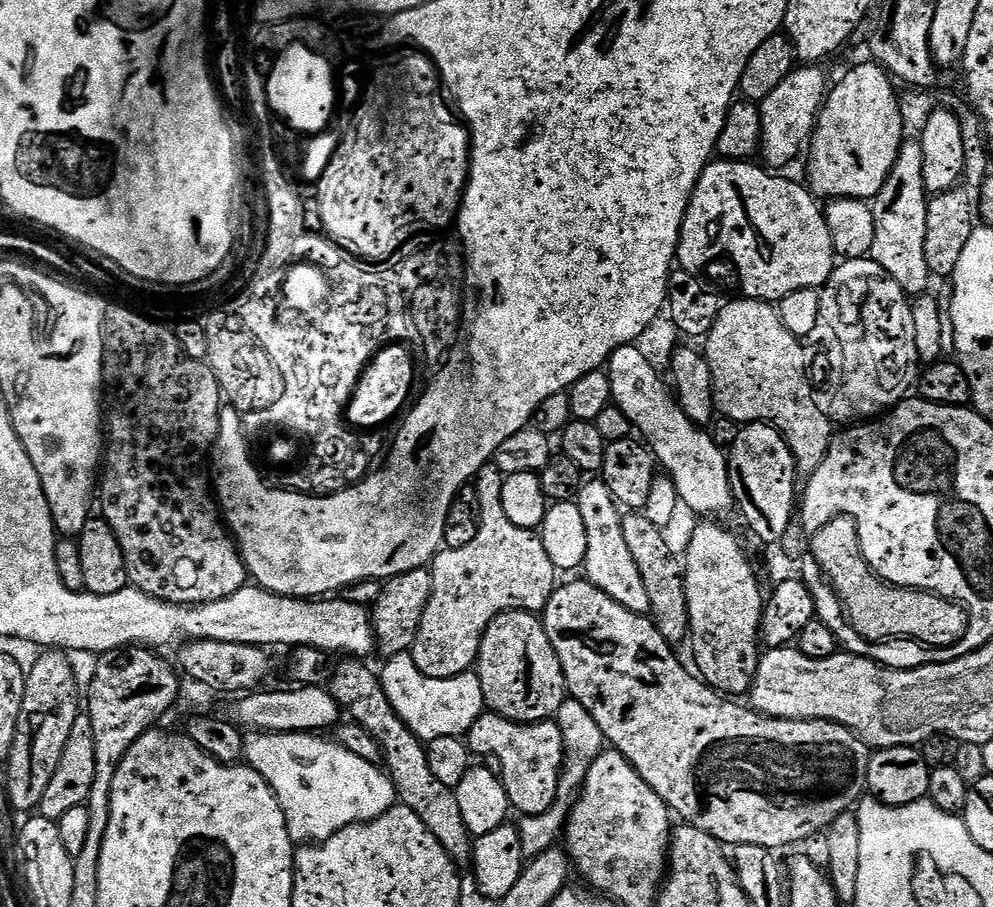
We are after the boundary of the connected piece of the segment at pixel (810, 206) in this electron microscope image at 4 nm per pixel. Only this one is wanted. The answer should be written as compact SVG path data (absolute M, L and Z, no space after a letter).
M716 158L705 166L682 222L676 247L679 267L700 276L700 264L708 264L712 271L711 279L717 285L725 284L732 294L745 300L778 302L786 298L786 294L794 294L794 290L823 289L832 277L838 257L821 201L805 185L796 185L757 164L747 160Z

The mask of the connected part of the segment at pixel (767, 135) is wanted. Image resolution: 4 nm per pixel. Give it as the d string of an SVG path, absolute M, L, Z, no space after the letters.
M796 66L792 73L766 98L759 101L762 114L762 138L760 139L759 155L764 156L763 163L769 169L779 170L790 161L801 155L800 147L809 143L811 134L816 128L816 120L820 116L820 109L830 91L829 85L824 85L824 72L820 66Z

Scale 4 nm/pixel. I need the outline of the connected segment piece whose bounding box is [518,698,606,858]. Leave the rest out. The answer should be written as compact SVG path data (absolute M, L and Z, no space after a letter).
M565 698L562 706L558 706L554 722L562 734L564 743L564 766L560 774L560 785L556 788L556 798L549 803L548 808L537 816L524 816L519 821L520 837L522 838L522 850L525 857L531 858L549 852L561 839L562 833L568 823L568 814L572 811L572 805L580 791L584 787L584 779L590 770L590 766L605 751L606 741L602 730L598 730L598 722L590 718L590 710L582 706L582 702L571 698Z

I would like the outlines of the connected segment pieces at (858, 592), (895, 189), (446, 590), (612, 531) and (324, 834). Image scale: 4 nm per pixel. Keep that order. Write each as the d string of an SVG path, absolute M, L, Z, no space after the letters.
M840 520L812 535L810 552L811 548L811 559L817 566L826 568L822 572L828 576L826 578L822 572L818 572L818 578L838 602L844 624L866 646L892 648L902 642L912 642L926 652L948 652L966 640L964 616L960 616L956 608L934 598L878 588L878 578L868 570L864 560L860 530L852 524L852 520Z
M905 139L882 190L875 200L871 201L876 223L871 259L876 260L878 266L882 266L882 270L886 270L886 274L890 274L890 278L894 278L894 282L898 282L898 286L902 286L902 290L910 298L925 295L929 291L930 273L926 266L926 210L929 199L930 193L926 190L922 178L922 146L919 139Z
M485 503L482 512L478 538L474 538L470 546L445 547L437 552L430 565L432 574L430 602L426 602L426 610L422 614L416 640L410 649L414 666L418 666L418 670L422 670L422 674L430 678L454 678L463 672L473 671L482 646L482 638L490 622L494 622L498 614L543 613L552 593L558 587L558 573L554 562L550 562L550 557L546 554L546 546L542 546L539 535L533 529L514 526L514 522L510 522L510 518L506 518L495 503Z
M592 478L585 483L574 503L578 510L582 510L582 519L586 521L586 558L583 575L591 584L610 594L614 602L626 606L626 610L647 613L649 599L646 598L645 586L634 566L634 558L631 557L630 550L626 550L626 538L622 538L620 521L622 512L612 492L605 486L603 479Z
M257 732L244 737L244 760L272 788L282 806L288 833L293 842L323 842L338 830L351 824L364 824L389 812L397 803L396 791L387 771L380 764L366 762L358 754L350 754L344 745L337 744L320 734L310 732Z

